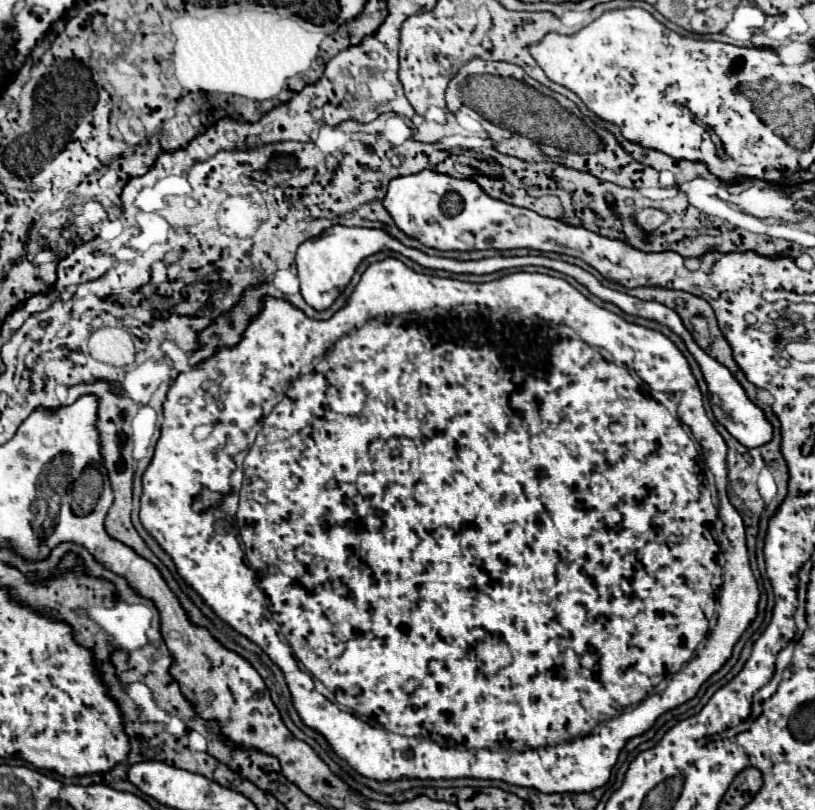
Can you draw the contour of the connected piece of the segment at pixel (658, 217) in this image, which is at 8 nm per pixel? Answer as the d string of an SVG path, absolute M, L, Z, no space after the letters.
M642 209L636 213L636 223L644 229L644 231L654 231L658 225L662 225L668 219L668 213L664 213L662 209Z

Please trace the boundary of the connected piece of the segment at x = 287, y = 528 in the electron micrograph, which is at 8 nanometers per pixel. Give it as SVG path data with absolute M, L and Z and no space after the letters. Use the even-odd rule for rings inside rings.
M386 257L372 263L362 273L348 303L326 321L310 319L290 301L266 295L262 299L262 311L244 329L240 343L234 347L218 347L212 357L200 361L190 371L180 373L170 385L162 409L162 433L154 449L154 459L142 475L142 525L172 557L182 579L200 593L206 605L210 605L216 615L238 633L260 645L282 669L294 707L304 725L322 733L334 753L364 777L376 781L400 777L476 777L534 787L542 793L594 791L610 779L612 767L626 741L648 731L662 713L692 699L700 685L730 659L734 645L756 617L760 591L748 561L745 526L726 495L726 443L704 411L702 393L686 357L674 341L660 331L628 323L620 315L594 305L564 279L520 271L486 283L468 283L416 273L400 259ZM578 341L592 345L592 361L582 359L580 363ZM648 387L662 393L682 393L678 405L680 421L690 427L704 451L710 471L714 473L720 501L718 509L704 483L704 461L694 439L662 403L652 399ZM358 397L362 397L364 409L358 409ZM208 423L214 425L214 431L208 439L196 441L192 431L198 425ZM248 443L252 447L244 459L244 485L240 489L240 505L236 513L240 535L246 545L246 549L242 549L230 515L216 507L194 511L192 501L198 487L208 487L222 495L230 493L230 475L237 467L234 457L248 449ZM716 613L718 619L712 629L712 615ZM316 679L334 693L338 705L352 709L358 715L340 709L328 697L318 693Z

